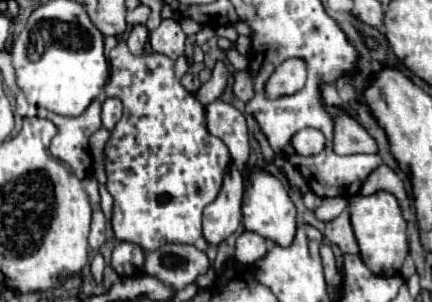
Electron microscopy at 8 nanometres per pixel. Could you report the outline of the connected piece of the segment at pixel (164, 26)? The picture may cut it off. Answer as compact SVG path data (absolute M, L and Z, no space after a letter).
M169 18L169 20L163 20L159 24L159 28L149 32L149 44L151 44L153 52L165 54L165 56L177 60L185 50L185 34L183 34L181 26L177 24L177 20Z

